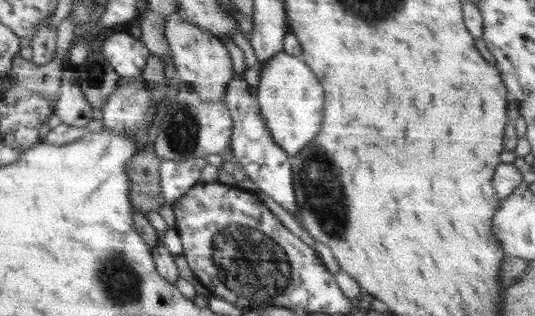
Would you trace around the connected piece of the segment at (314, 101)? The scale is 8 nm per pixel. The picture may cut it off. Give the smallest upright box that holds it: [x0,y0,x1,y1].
[256,51,323,158]

